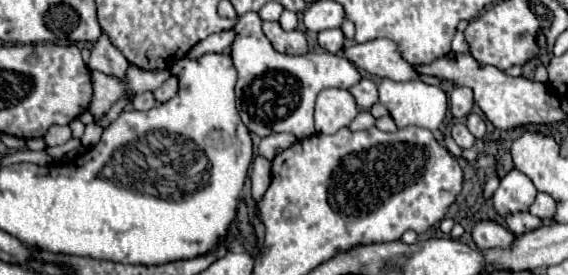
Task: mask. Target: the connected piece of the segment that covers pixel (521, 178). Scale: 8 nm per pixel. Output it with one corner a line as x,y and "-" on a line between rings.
513,168
501,178
501,184
493,194
493,206
501,218
507,218
515,212
529,212
529,206
535,202
535,196
537,190
533,182
523,172

